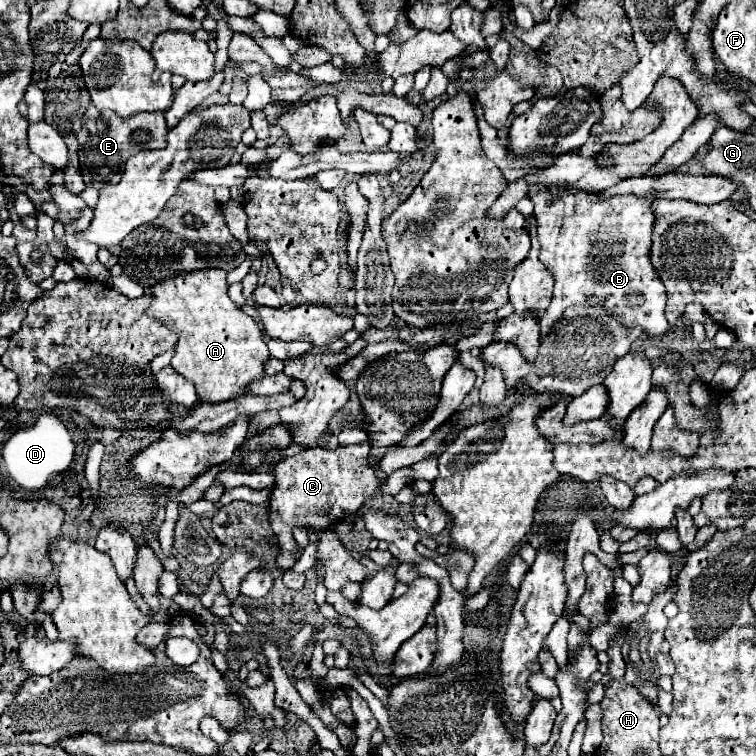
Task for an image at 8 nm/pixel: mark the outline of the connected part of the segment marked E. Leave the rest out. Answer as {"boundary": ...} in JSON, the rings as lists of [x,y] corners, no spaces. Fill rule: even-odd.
{"boundary":[[[91,105],[83,115],[83,127],[79,131],[79,163],[81,163],[85,185],[101,191],[105,185],[117,183],[121,179],[121,171],[127,159],[145,147],[163,149],[167,145],[167,133],[169,127],[161,111],[137,113],[133,117],[121,119],[113,115],[113,111],[97,111]]]}

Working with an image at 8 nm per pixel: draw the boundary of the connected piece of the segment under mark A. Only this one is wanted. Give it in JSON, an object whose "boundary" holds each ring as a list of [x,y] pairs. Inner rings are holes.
{"boundary":[[[209,269],[209,271],[193,271],[185,275],[177,275],[173,279],[167,279],[165,283],[159,283],[157,287],[151,287],[149,293],[155,295],[153,303],[147,309],[147,315],[161,321],[165,327],[173,329],[179,337],[175,345],[175,355],[171,359],[171,367],[183,375],[185,379],[195,383],[197,397],[201,403],[223,403],[241,395],[247,395],[249,383],[255,379],[261,379],[266,375],[264,362],[269,358],[269,350],[259,325],[253,317],[245,315],[229,297],[227,297],[227,273],[221,269]]]}

